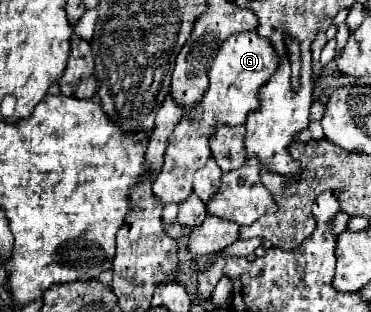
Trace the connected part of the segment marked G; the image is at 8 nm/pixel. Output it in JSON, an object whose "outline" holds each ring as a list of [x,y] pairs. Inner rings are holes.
{"outline":[[[237,33],[229,37],[217,51],[217,57],[209,71],[211,87],[205,93],[203,101],[197,105],[197,109],[211,111],[217,125],[231,125],[231,127],[245,125],[247,115],[261,105],[259,99],[261,85],[265,85],[265,81],[273,77],[279,63],[281,59],[277,57],[273,43],[257,37],[257,33]]]}

